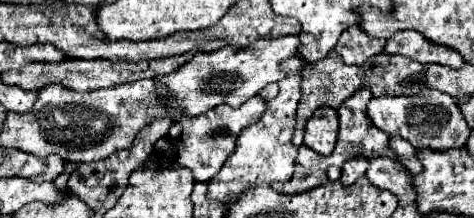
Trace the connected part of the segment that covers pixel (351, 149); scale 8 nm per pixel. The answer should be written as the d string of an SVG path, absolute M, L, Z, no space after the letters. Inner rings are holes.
M361 88L361 92L355 92L353 96L349 96L349 100L345 100L343 108L339 108L339 136L337 136L337 146L333 150L333 154L329 156L321 156L313 150L309 150L307 146L299 148L297 154L297 164L305 166L305 168L329 168L329 166L343 166L343 162L355 158L355 156L365 156L365 158L377 158L377 156L389 156L391 158L391 150L387 146L389 136L385 136L385 132L381 132L379 128L373 128L373 122L367 116L367 102L371 100L371 92L369 88Z

